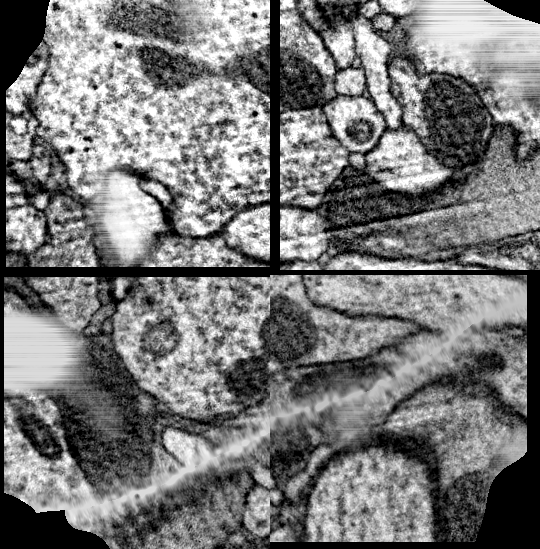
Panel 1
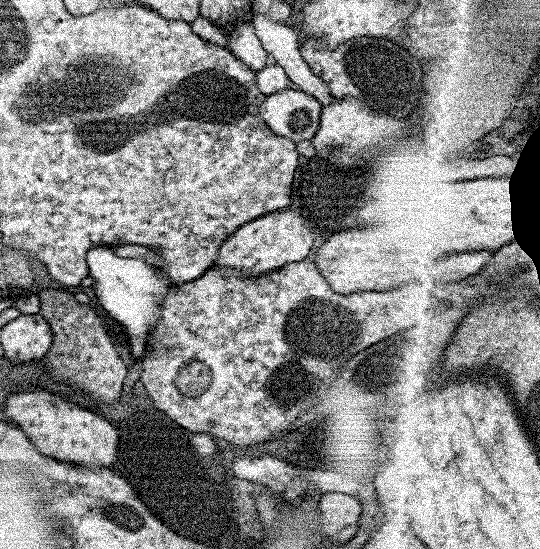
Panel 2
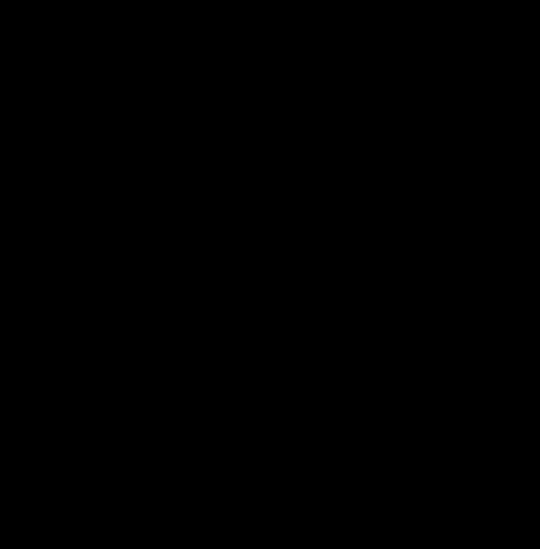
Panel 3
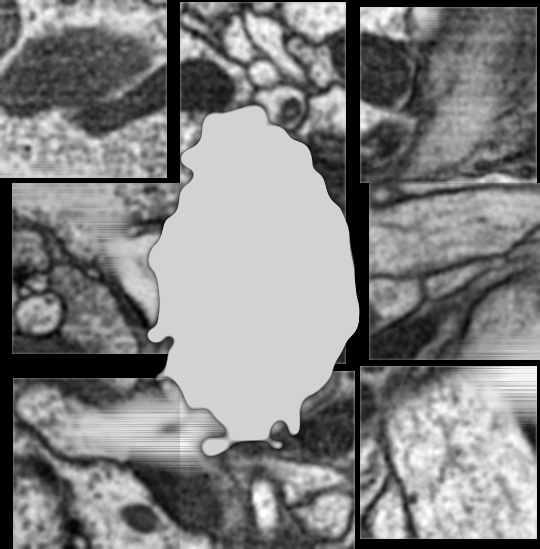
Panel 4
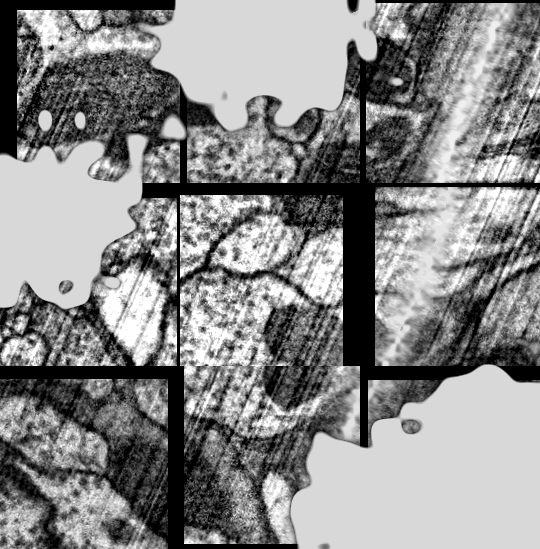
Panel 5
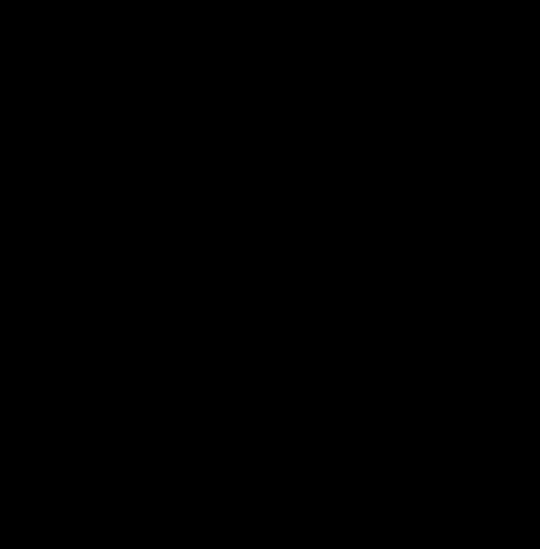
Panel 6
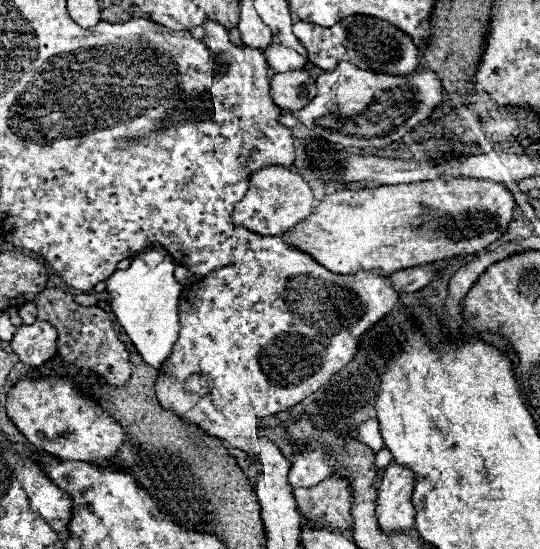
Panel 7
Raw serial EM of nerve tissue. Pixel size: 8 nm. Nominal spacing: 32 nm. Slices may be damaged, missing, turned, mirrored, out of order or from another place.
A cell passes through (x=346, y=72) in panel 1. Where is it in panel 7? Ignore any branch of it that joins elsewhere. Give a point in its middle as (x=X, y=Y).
(x=280, y=59)

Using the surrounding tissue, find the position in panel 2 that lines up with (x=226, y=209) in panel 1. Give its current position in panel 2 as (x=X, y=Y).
(x=208, y=243)

